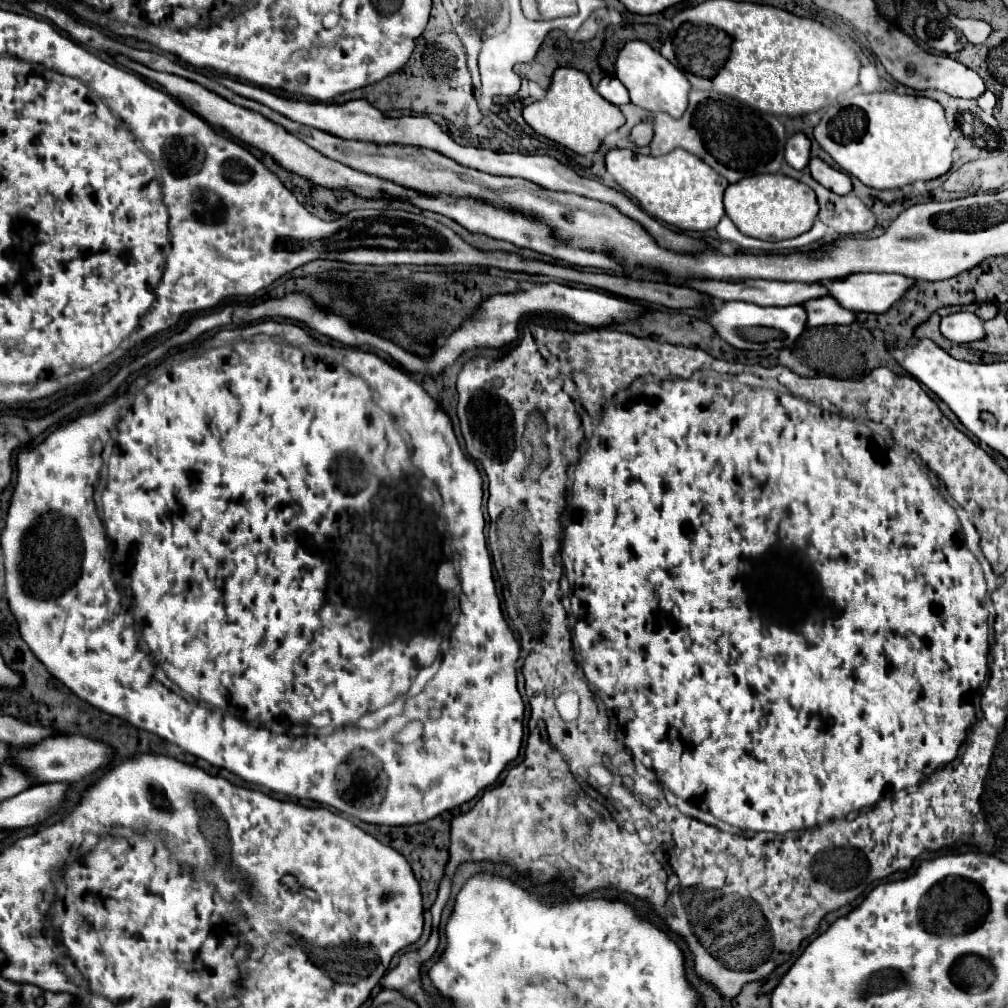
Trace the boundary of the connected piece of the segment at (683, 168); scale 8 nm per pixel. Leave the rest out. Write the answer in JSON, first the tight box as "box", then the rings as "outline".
{"box":[606,149,728,231],"outline":[[[612,149],[606,153],[606,169],[624,191],[638,199],[648,215],[680,231],[708,231],[724,217],[722,195],[728,181],[684,149],[670,151],[662,157],[640,155],[630,149]]]}

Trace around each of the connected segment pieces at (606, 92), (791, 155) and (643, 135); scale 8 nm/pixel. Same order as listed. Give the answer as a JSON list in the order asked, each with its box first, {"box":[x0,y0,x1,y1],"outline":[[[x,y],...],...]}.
[{"box":[596,75,628,105],"outline":[[[606,75],[600,83],[598,83],[598,89],[596,89],[606,101],[614,103],[614,105],[624,105],[628,103],[628,91],[626,87],[614,77],[614,75]]]},{"box":[784,133,810,169],"outline":[[[794,133],[792,137],[788,137],[786,147],[784,147],[784,159],[790,167],[794,169],[804,169],[810,161],[810,141],[804,133]]]},{"box":[630,119,654,147],"outline":[[[646,119],[646,121],[638,123],[638,125],[632,129],[630,139],[632,139],[632,143],[636,143],[638,147],[644,147],[644,145],[648,145],[648,143],[652,141],[652,135],[654,135],[654,131],[652,131],[652,121]]]}]

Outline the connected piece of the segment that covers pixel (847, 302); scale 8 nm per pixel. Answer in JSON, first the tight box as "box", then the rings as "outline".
{"box":[818,273,914,313],"outline":[[[852,273],[836,281],[818,281],[836,303],[854,313],[884,313],[896,303],[914,281],[900,275]]]}

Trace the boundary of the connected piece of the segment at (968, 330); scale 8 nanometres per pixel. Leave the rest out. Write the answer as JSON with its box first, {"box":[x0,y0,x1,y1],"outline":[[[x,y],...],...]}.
{"box":[940,311,986,343],"outline":[[[966,311],[944,317],[940,323],[940,331],[946,339],[954,343],[972,343],[986,337],[984,321],[974,313],[966,313]]]}

